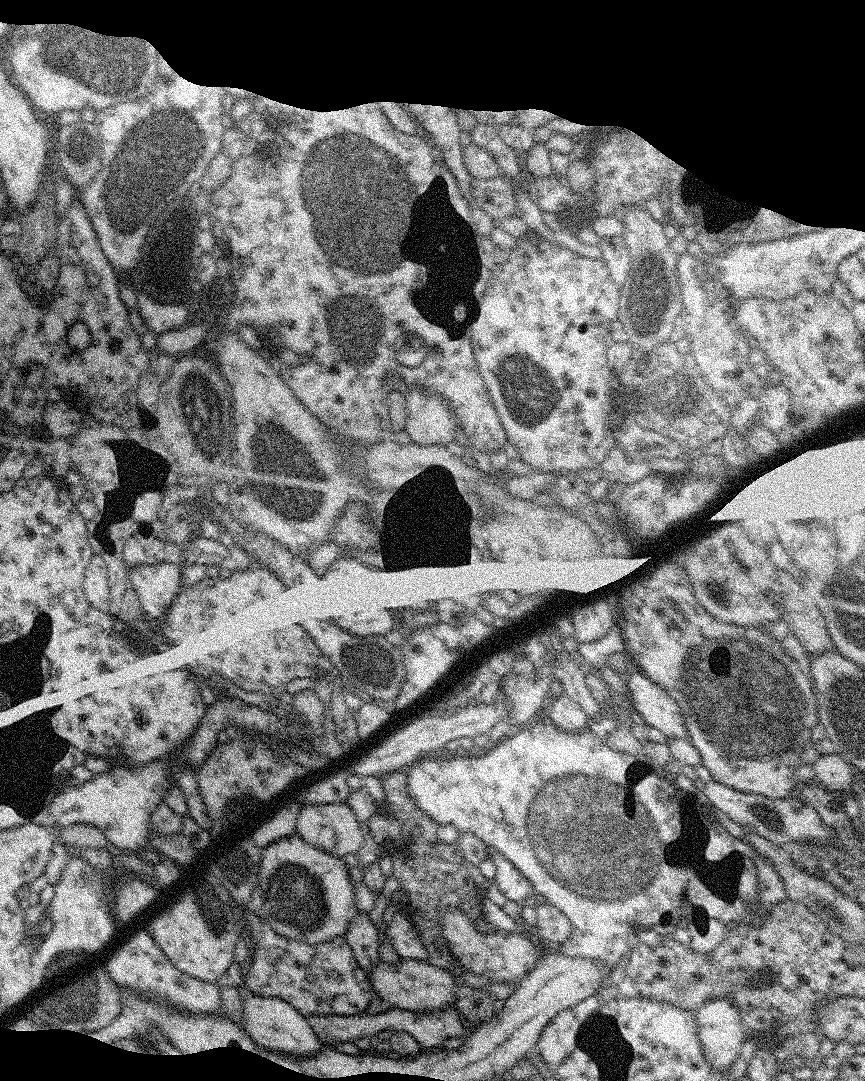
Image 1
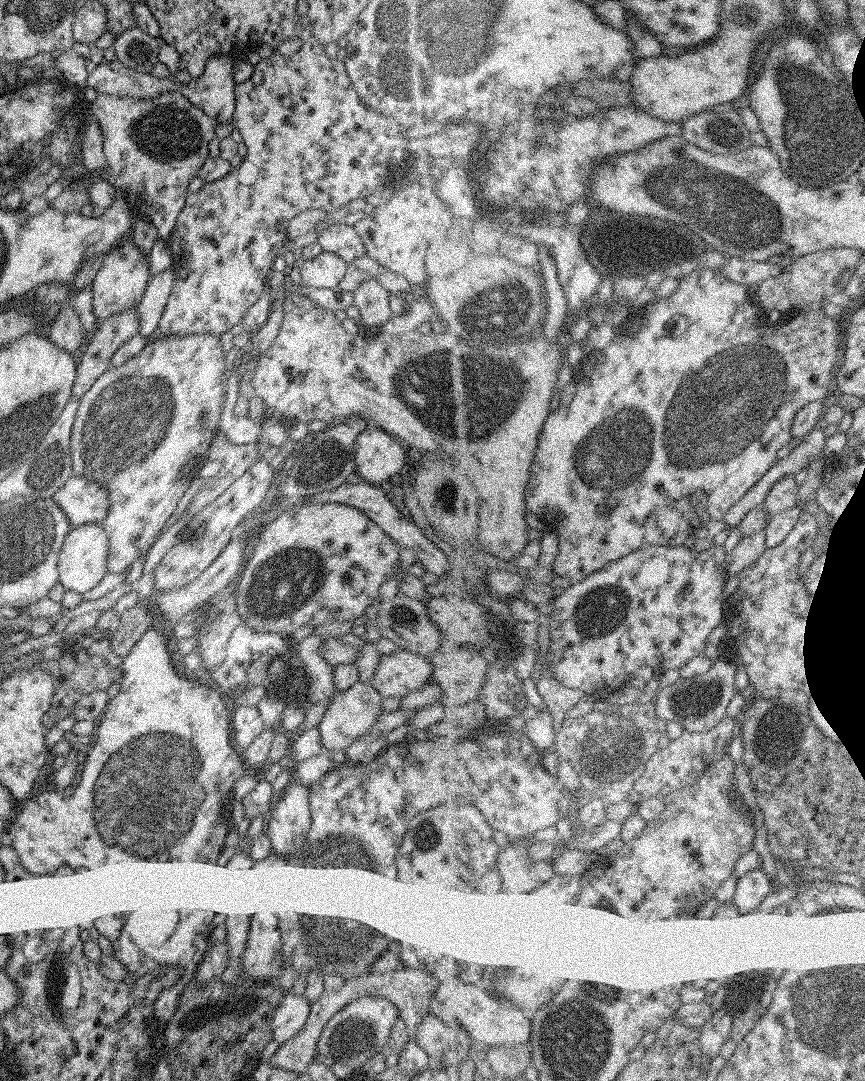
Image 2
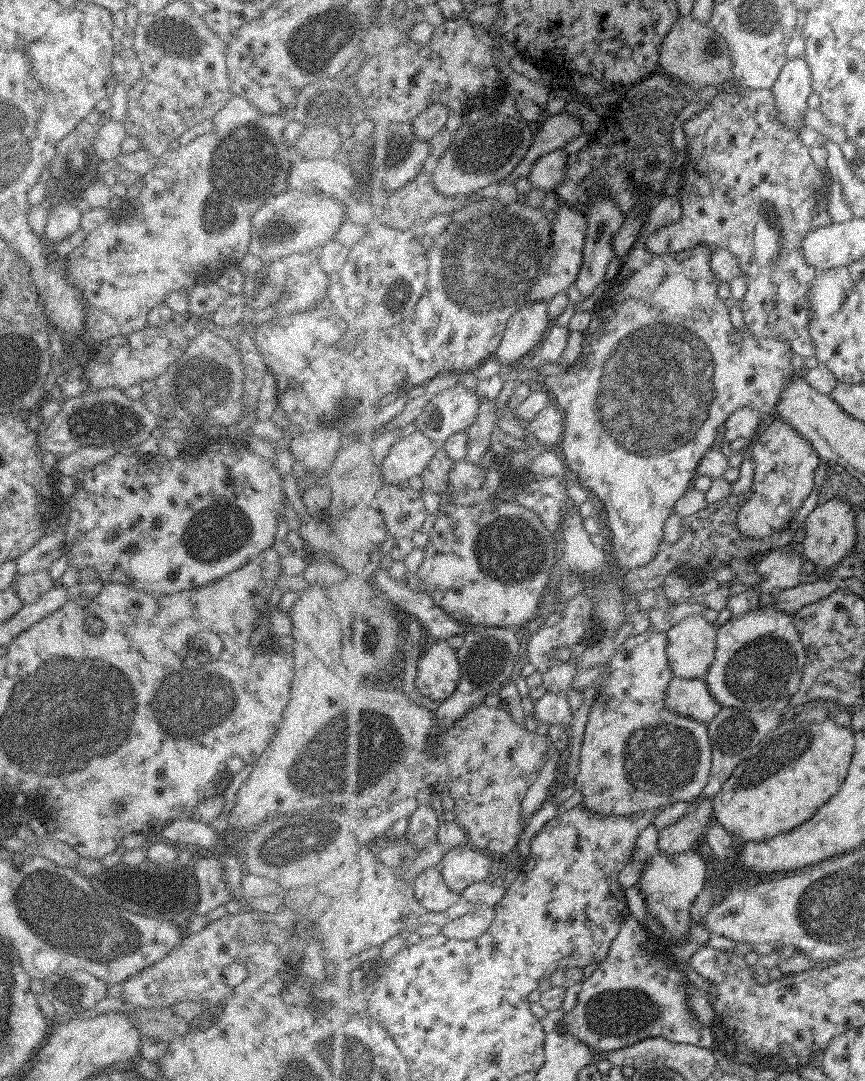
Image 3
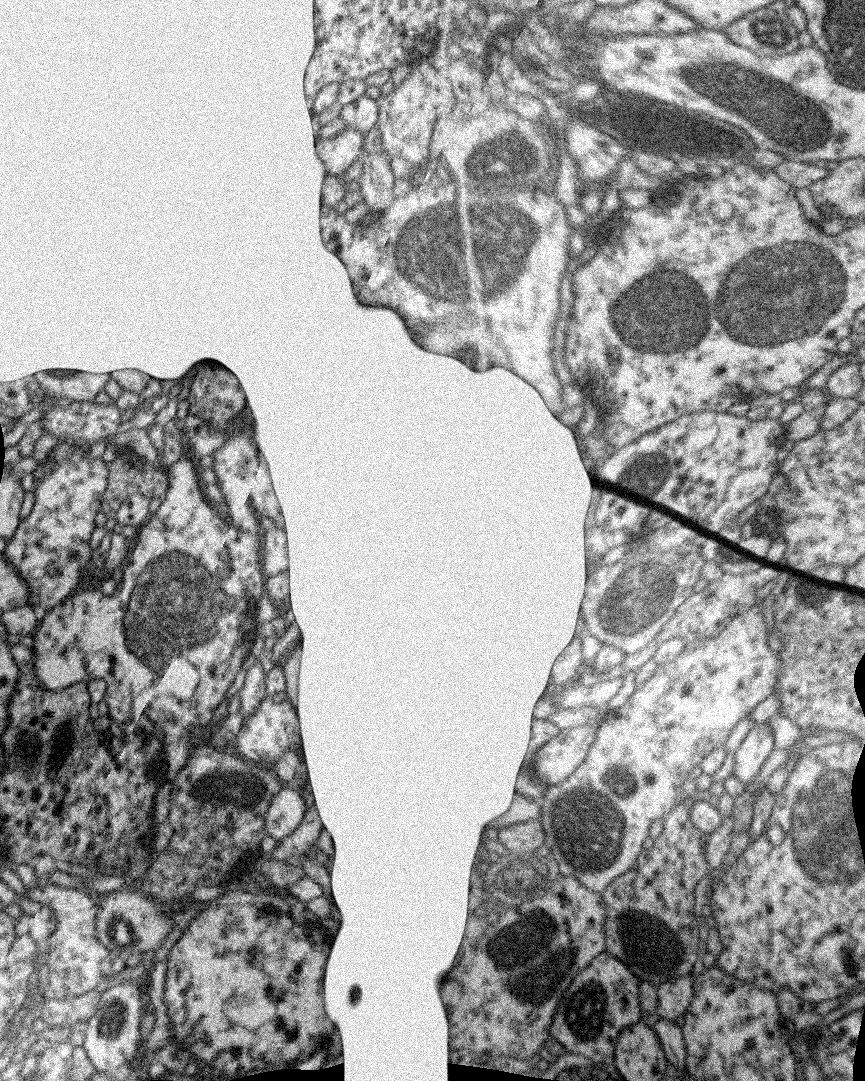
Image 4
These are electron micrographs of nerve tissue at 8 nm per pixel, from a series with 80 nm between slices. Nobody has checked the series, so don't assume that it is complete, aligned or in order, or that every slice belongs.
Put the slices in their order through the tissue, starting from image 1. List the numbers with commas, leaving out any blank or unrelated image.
1, 3, 2, 4

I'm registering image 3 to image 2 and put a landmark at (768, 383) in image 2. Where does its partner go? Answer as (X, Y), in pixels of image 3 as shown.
(19, 728)

